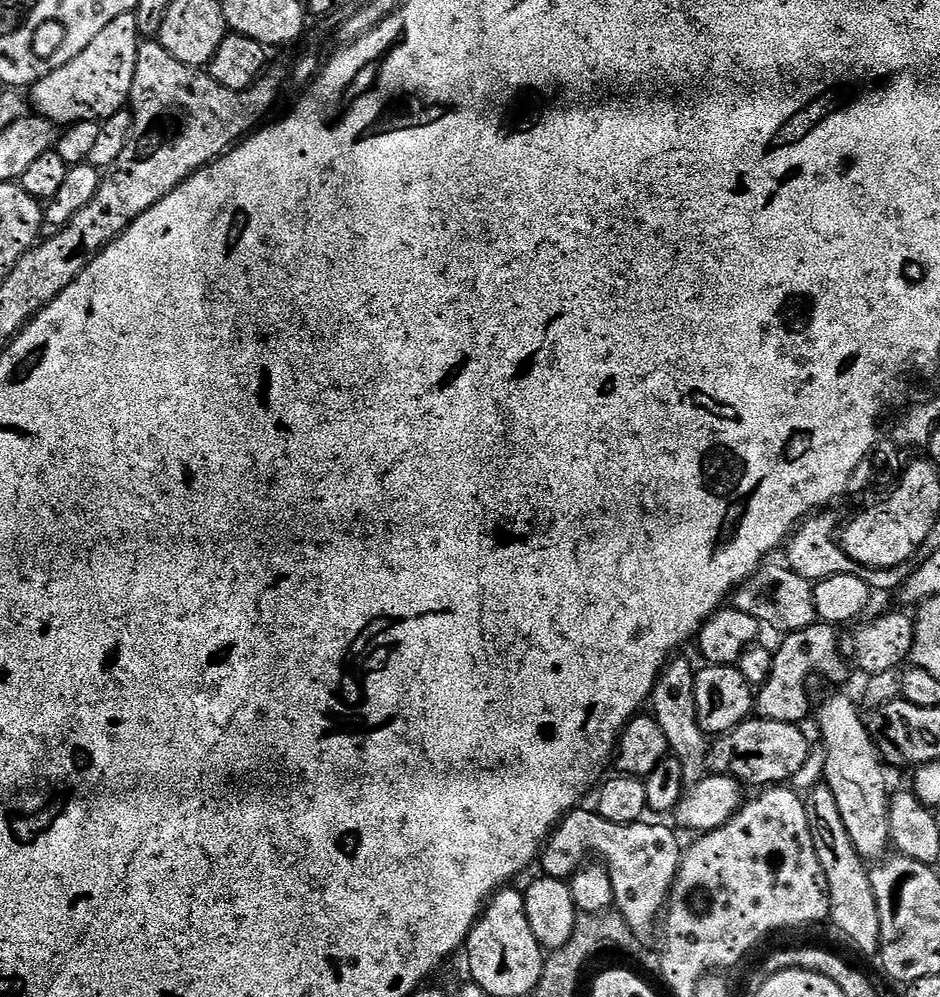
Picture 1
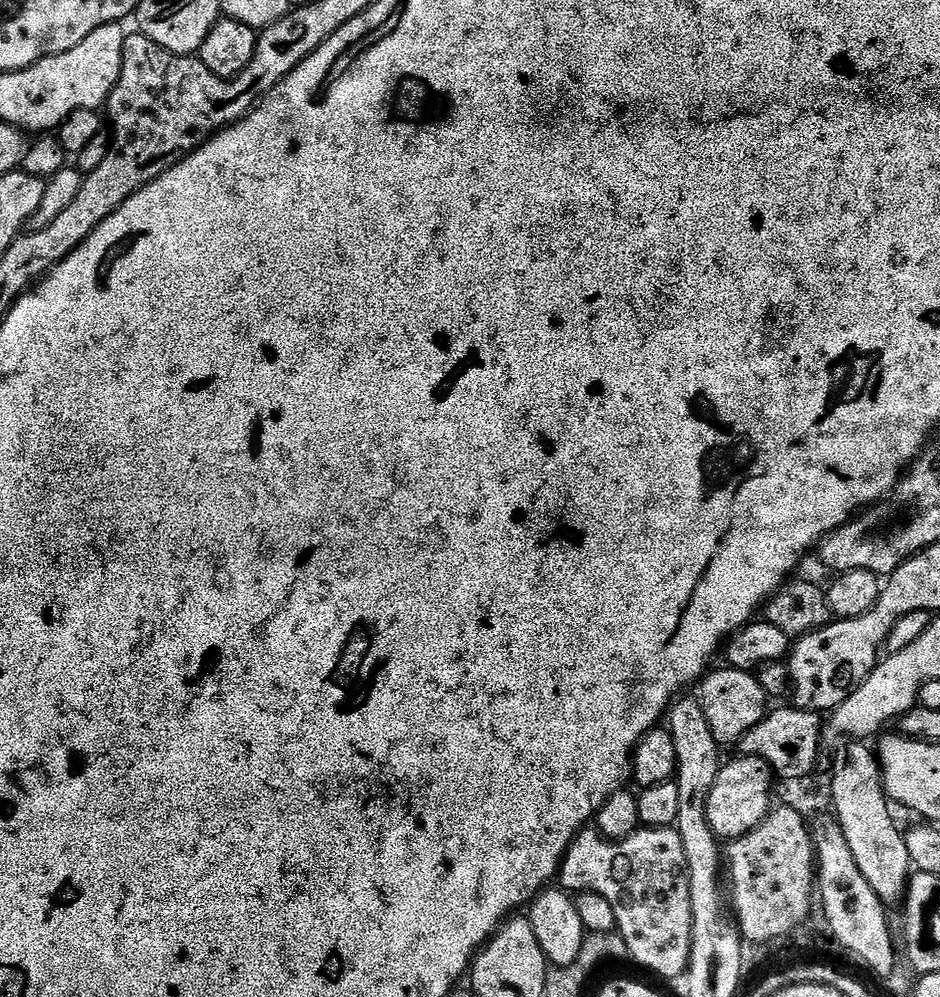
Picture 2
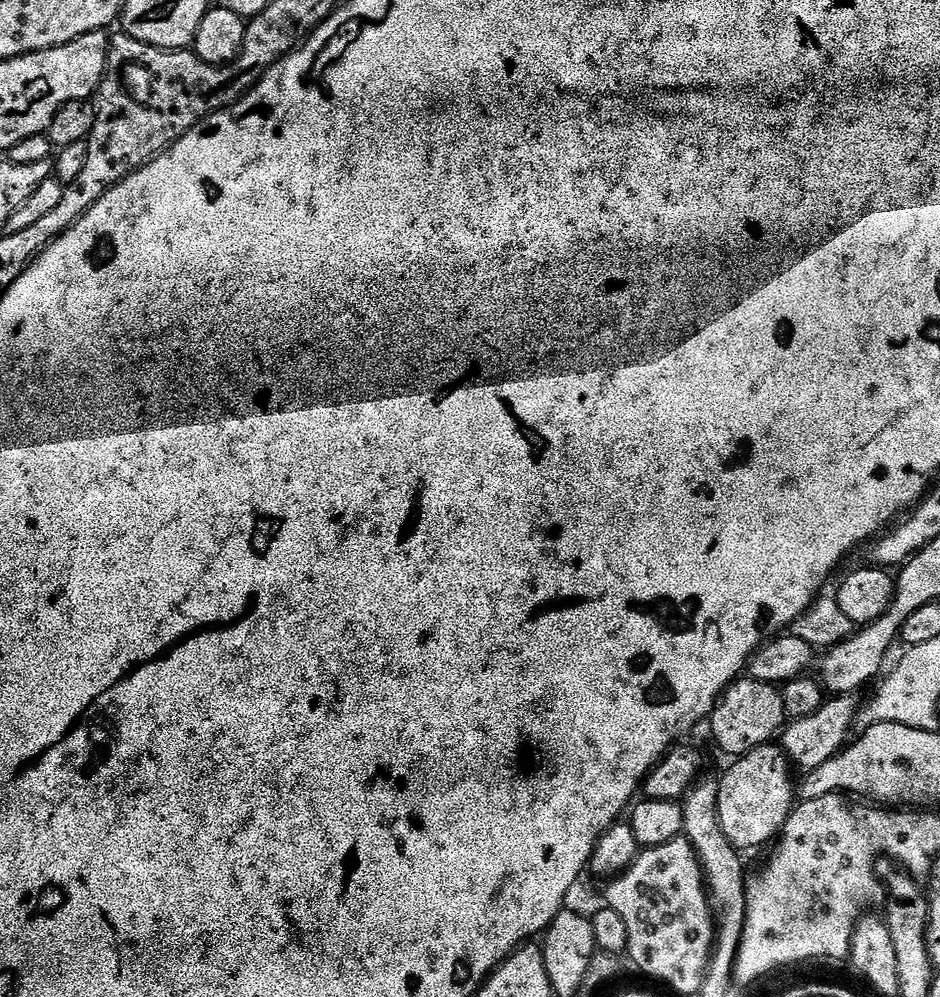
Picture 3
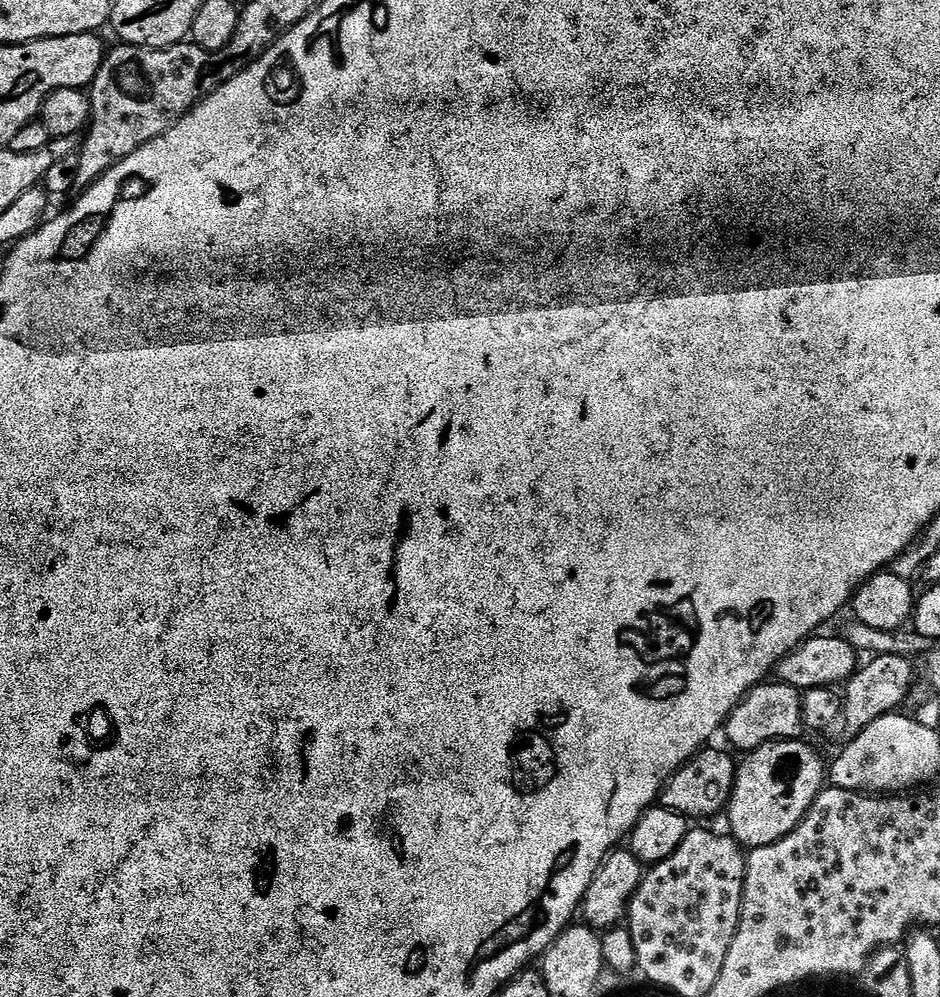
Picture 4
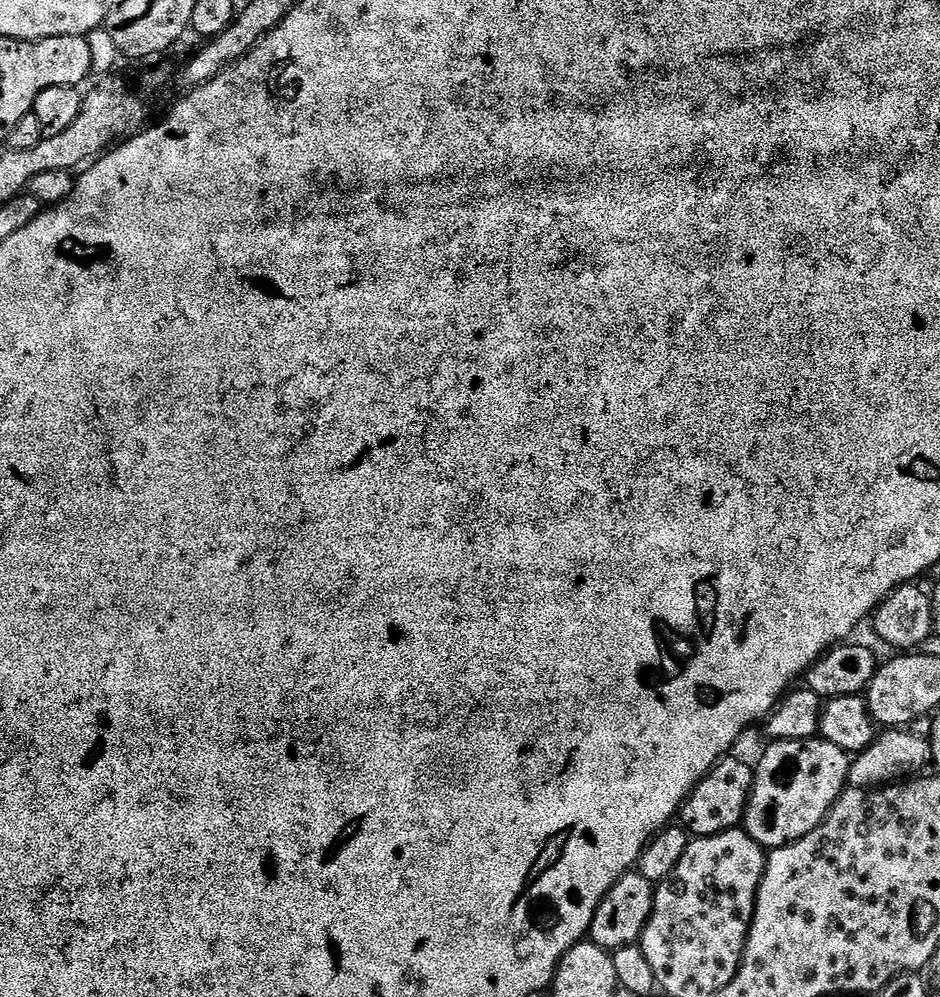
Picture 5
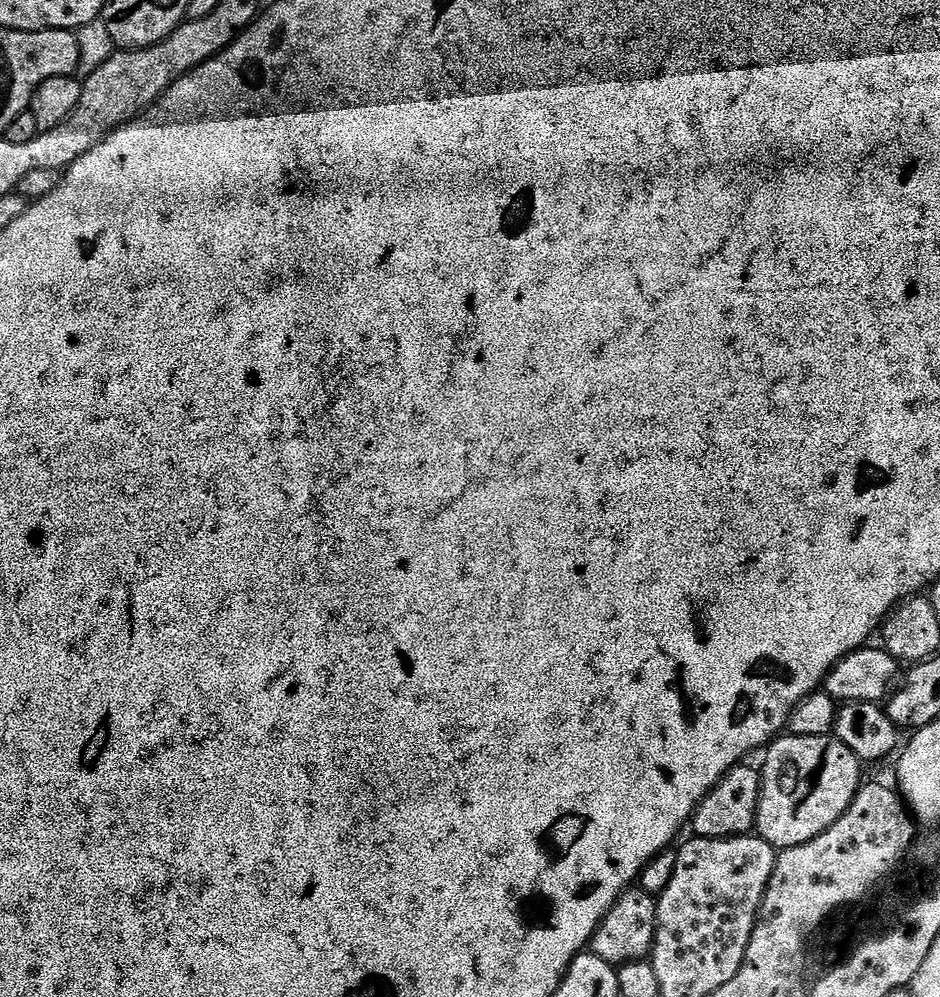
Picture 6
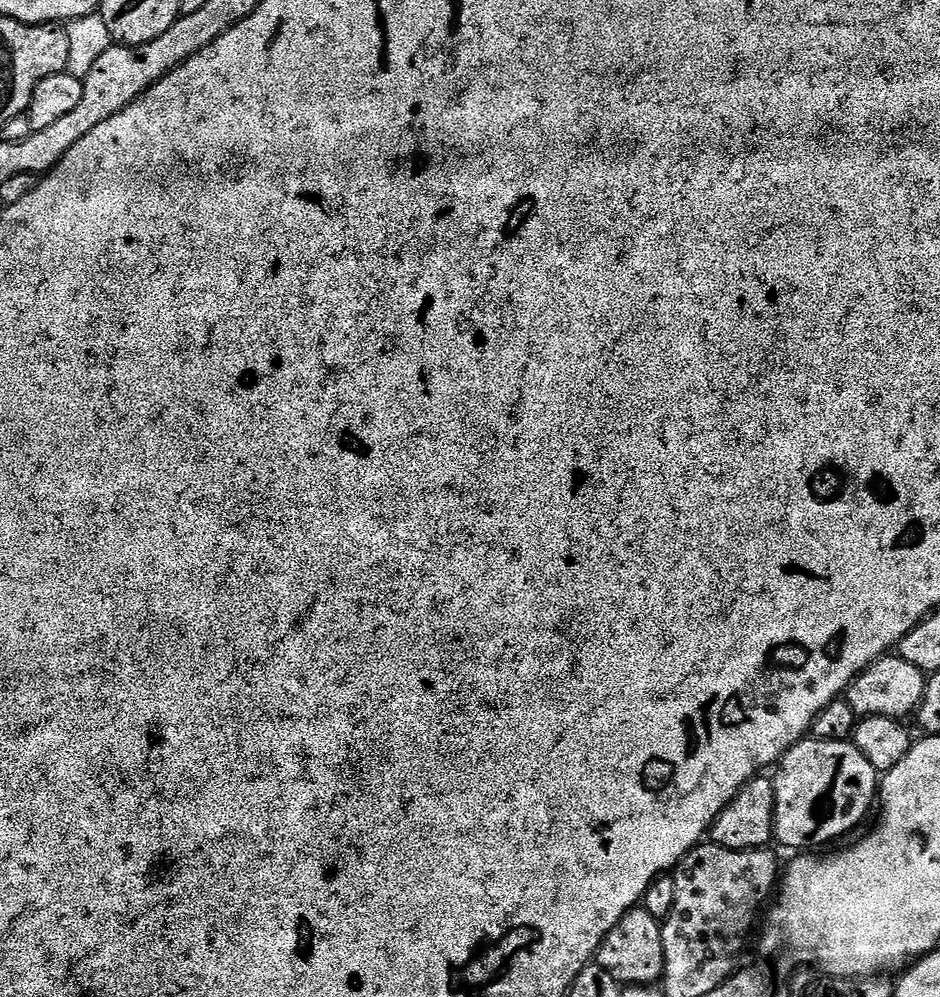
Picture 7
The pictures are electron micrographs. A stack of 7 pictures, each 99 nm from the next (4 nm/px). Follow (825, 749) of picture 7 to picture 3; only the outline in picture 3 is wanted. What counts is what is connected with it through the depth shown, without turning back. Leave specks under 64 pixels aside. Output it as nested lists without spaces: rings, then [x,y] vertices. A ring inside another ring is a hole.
[[[775,743],[758,746],[729,764],[732,765],[728,773],[719,777],[718,794],[718,814],[726,838],[739,850],[771,845],[783,833],[798,796],[794,780],[792,784],[793,765],[784,755],[783,747]]]

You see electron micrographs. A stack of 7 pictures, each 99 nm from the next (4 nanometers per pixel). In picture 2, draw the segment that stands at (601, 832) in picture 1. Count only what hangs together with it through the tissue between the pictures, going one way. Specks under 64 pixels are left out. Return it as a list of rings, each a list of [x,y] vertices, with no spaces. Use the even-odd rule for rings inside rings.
[[[589,826],[577,834],[568,845],[568,852],[560,864],[558,884],[569,894],[593,892],[616,907],[616,932],[624,939],[628,955],[648,972],[676,980],[689,969],[692,952],[691,878],[682,838],[675,827],[645,828],[630,834],[622,841],[609,840]]]

